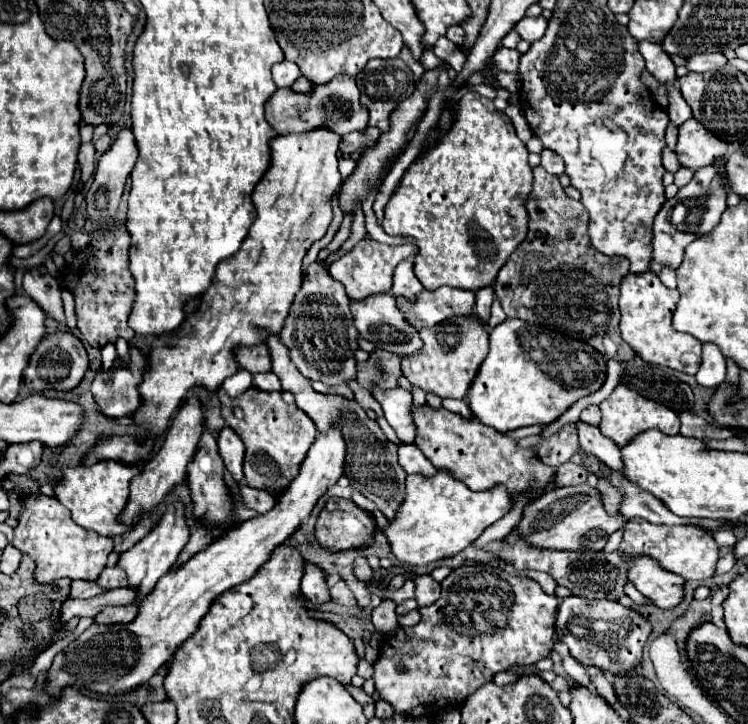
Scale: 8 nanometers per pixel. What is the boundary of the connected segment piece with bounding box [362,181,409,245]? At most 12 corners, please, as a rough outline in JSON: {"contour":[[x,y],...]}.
{"contour":[[382,181],[362,202],[365,227],[370,238],[389,245],[404,244],[409,238],[389,236],[372,209]]}

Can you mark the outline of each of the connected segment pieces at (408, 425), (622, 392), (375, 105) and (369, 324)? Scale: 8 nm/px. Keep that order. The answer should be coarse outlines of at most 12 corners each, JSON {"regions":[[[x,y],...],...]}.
{"regions":[[[373,387],[384,417],[397,436],[415,442],[411,416],[412,394],[402,388],[396,395]],[[625,384],[599,404],[601,432],[621,448],[657,428],[679,434],[679,416]],[[375,58],[357,74],[369,126],[391,128],[391,112],[415,90],[401,58]],[[393,294],[353,304],[361,338],[397,356],[423,340]]]}

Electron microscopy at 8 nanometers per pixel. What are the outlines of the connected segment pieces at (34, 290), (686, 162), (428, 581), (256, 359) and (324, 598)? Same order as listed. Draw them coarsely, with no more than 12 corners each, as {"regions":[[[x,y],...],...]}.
{"regions":[[[45,268],[25,272],[23,290],[65,324],[61,286]],[[697,120],[679,128],[677,158],[699,170],[725,156],[729,142]],[[429,574],[415,578],[419,608],[441,596],[441,584]],[[267,344],[239,348],[237,362],[251,374],[271,372]],[[307,564],[301,594],[317,606],[331,600],[325,574]]]}

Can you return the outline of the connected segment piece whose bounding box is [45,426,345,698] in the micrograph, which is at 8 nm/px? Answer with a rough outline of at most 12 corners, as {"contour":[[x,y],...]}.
{"contour":[[317,434],[271,512],[167,572],[133,622],[91,624],[45,692],[125,694],[249,580],[343,476],[345,440]]}

